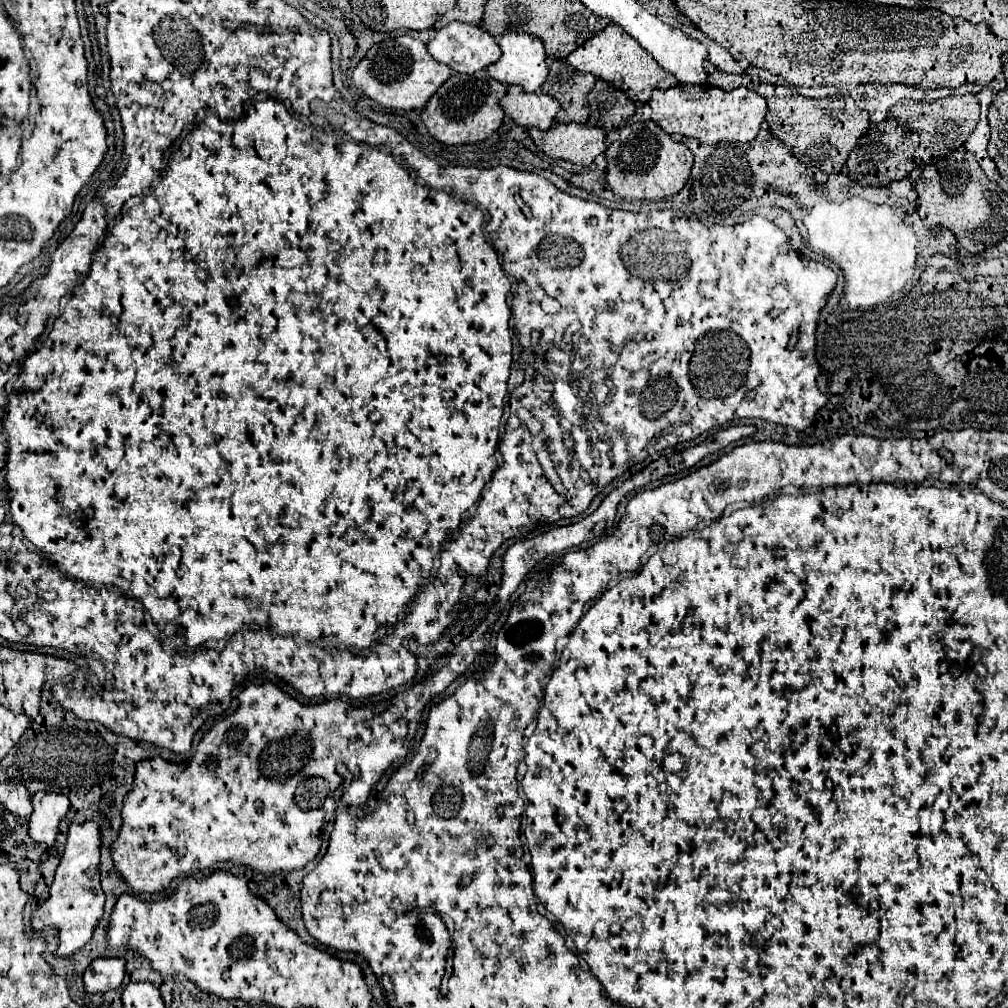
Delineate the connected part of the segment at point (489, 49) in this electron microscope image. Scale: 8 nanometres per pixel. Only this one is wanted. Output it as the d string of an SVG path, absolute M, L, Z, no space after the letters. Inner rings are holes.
M452 21L450 25L442 27L436 33L436 37L426 43L426 49L436 61L448 65L456 73L476 73L480 69L486 69L490 63L494 63L502 55L496 39L490 33L486 33L484 29L476 25L468 25L460 21Z

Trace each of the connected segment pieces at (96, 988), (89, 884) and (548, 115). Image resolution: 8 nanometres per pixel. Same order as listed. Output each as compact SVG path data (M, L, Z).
M112 957L112 959L94 959L84 973L84 985L88 993L106 993L118 989L122 985L126 973L126 961Z
M94 821L86 823L72 823L68 831L68 843L60 865L56 869L56 879L50 889L50 899L40 905L40 919L48 927L58 927L60 943L58 943L58 957L68 957L80 947L84 947L94 927L98 925L104 913L104 891L100 887L100 827Z
M512 85L508 87L506 95L500 101L500 107L508 117L512 117L514 123L530 129L542 129L546 131L560 109L558 101L544 93L526 93L524 89Z

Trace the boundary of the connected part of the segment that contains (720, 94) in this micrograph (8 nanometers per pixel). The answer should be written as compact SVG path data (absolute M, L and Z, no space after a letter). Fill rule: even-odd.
M676 85L670 89L654 89L648 103L652 107L652 121L660 125L668 135L680 133L694 137L702 143L714 145L720 141L752 141L768 113L766 101L750 89L732 89L724 91L710 85Z

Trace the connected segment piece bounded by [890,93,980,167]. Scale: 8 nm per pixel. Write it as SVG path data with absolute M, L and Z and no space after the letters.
M972 93L966 95L952 95L938 99L934 103L926 101L900 101L890 109L890 115L910 131L920 135L920 145L914 153L914 161L918 167L932 165L932 161L938 161L940 157L946 157L948 153L960 149L964 141L970 137L972 129L978 123L980 117L980 105L978 99Z

